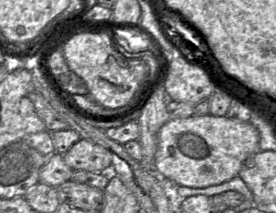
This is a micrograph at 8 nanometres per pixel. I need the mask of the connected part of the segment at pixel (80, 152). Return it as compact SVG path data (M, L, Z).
M81 138L62 155L65 163L73 170L112 174L110 153L104 147L85 138Z

